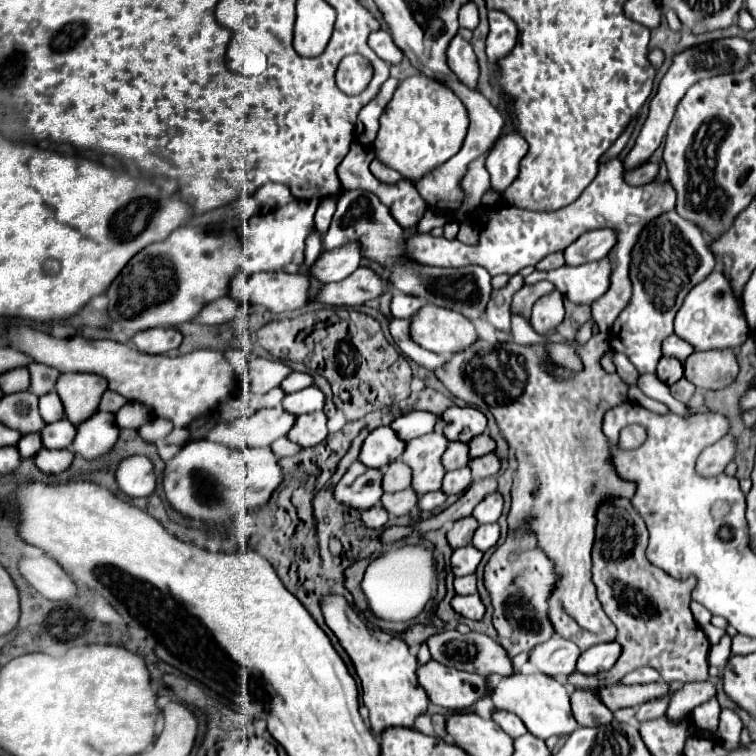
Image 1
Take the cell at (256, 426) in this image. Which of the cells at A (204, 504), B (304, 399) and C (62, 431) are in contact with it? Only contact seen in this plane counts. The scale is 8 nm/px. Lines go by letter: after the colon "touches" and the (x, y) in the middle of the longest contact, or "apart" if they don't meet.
A: touches (235, 448)
B: touches (287, 411)
C: apart

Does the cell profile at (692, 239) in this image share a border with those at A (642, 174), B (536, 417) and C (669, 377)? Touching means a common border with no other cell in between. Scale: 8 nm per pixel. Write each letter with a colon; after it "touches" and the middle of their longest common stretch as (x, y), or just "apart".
A: apart
B: touches (608, 341)
C: touches (657, 364)

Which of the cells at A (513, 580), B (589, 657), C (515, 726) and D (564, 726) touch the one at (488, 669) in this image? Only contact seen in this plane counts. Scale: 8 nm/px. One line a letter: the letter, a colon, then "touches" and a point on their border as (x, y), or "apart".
A: touches (503, 648)
B: apart
C: apart
D: touches (505, 676)

